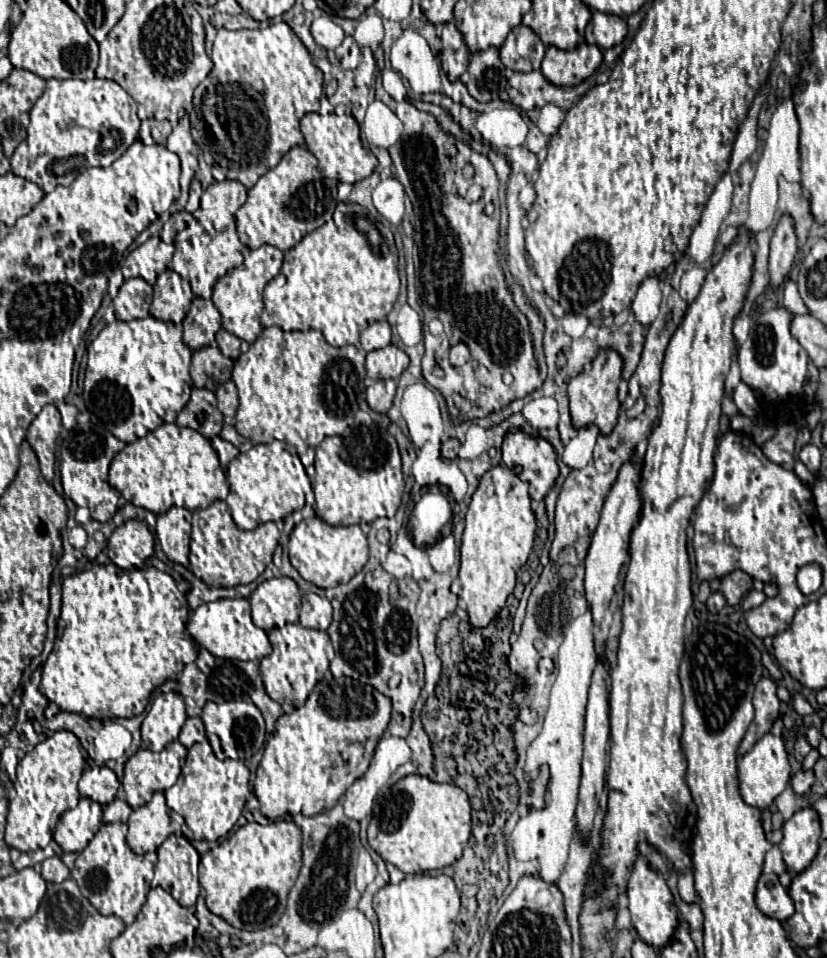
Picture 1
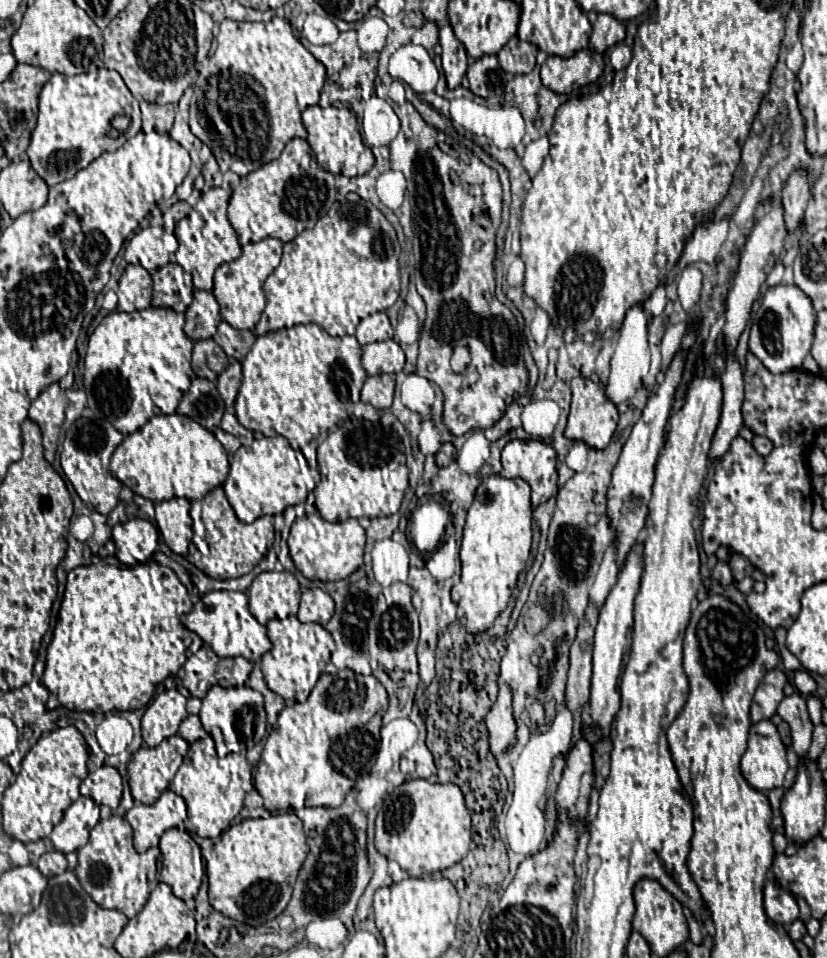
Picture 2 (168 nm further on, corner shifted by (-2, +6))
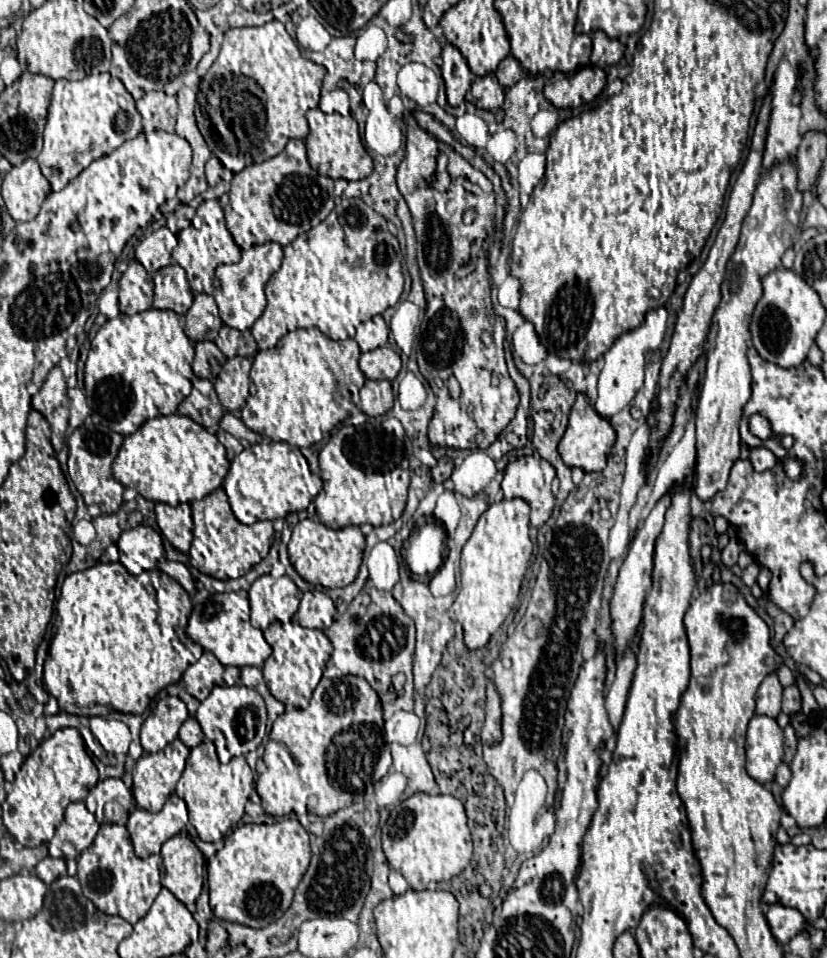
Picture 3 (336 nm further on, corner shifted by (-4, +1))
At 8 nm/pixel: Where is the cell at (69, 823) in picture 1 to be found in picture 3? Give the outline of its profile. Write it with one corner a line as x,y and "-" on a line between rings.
71,803
65,809
65,819
57,827
55,837
49,841
49,855
59,857
59,859
75,859
79,853
83,853
93,843
97,831
99,831
99,823
97,823
95,815
87,811
85,803

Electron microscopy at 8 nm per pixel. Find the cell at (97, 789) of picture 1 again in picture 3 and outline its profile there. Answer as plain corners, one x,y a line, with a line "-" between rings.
105,779
91,789
84,803
99,823
125,825
129,809
133,805
133,793
121,779

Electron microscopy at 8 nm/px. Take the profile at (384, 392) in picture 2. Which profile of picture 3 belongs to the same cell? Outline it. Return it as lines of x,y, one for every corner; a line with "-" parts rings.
365,381
363,389
359,391
359,407
365,415
377,417
385,415
393,407
393,391
389,381

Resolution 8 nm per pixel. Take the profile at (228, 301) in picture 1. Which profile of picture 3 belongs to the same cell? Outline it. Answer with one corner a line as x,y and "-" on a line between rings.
263,243
253,245
251,249
243,251
243,257
239,263
233,265
219,265
215,269
215,281
213,281
213,297
219,307
219,315
225,325
235,327
239,331
251,329
251,325
261,317
267,299
265,299
265,285
271,279
271,275
281,267
283,261
283,249
277,243

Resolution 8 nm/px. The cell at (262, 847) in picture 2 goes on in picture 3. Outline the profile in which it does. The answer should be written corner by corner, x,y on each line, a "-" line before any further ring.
283,819
271,825
243,825
225,839
221,851
204,858
213,915
259,929
277,921
291,905
293,893
309,867
309,835
297,819

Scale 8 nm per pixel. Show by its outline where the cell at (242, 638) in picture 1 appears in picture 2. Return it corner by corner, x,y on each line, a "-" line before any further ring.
221,590
201,596
193,610
183,618
183,624
199,634
199,638
209,644
221,658
243,656
247,660
253,660
261,658
265,652
269,652
269,648
273,648
267,636
267,628
259,624
249,612
249,600
245,592

